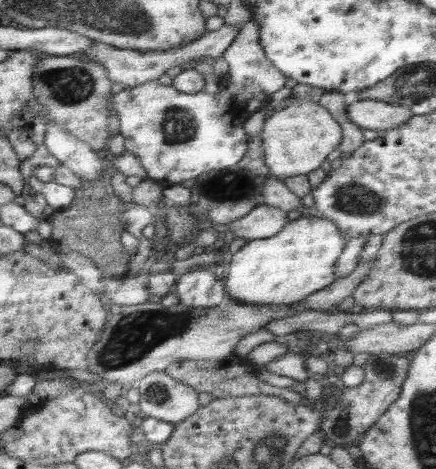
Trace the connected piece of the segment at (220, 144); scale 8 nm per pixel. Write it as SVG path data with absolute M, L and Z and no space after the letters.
M253 20L240 26L236 40L224 51L227 74L220 76L220 91L214 98L204 94L204 90L185 93L159 81L151 81L129 89L123 88L113 96L112 106L118 118L119 133L124 137L124 148L140 160L146 171L146 178L175 185L211 171L228 170L229 167L238 166L252 140L252 137L244 132L246 118L260 111L268 96L284 88L287 79L287 76L271 63L271 59L262 48L261 28L262 24Z

